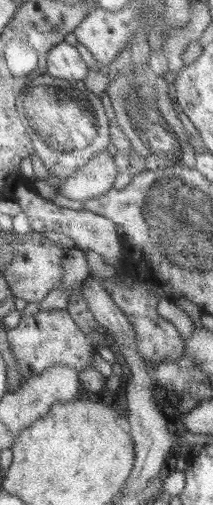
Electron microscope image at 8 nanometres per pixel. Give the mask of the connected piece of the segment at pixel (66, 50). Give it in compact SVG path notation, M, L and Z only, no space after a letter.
M66 42L51 46L46 62L46 73L60 80L81 81L86 78L89 69L76 46Z

